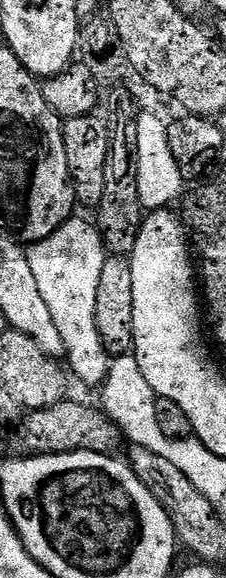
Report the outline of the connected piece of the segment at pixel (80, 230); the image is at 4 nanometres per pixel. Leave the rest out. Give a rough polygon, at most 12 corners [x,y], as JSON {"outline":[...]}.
{"outline":[[73,219],[35,242],[30,271],[62,334],[66,365],[103,386],[110,358],[94,319],[106,256]]}

